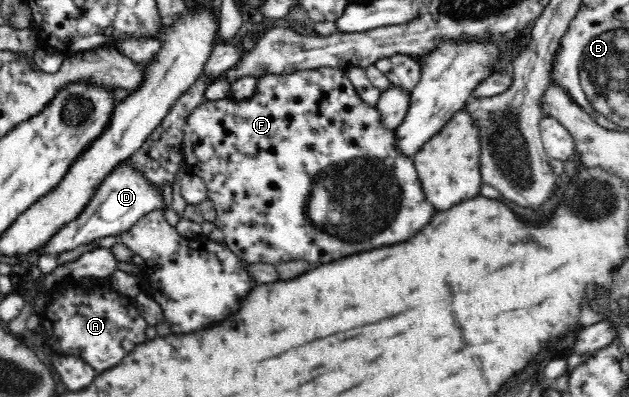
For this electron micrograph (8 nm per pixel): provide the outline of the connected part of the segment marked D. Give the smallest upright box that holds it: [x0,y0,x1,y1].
[38,159,169,255]

